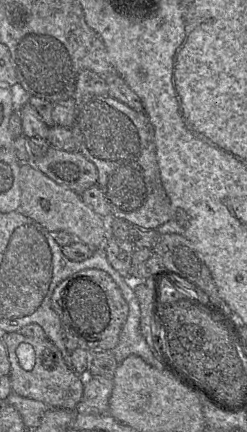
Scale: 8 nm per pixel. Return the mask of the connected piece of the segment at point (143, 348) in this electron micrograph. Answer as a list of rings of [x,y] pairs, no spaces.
[[[116,281],[116,284],[122,291],[129,308],[118,344],[112,350],[116,362],[119,364],[129,355],[137,355],[146,363],[162,368],[140,332],[140,307],[134,290],[129,285],[123,286],[120,281]]]

